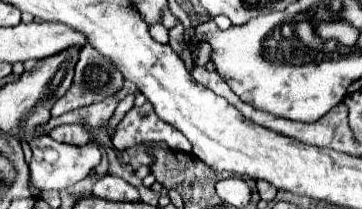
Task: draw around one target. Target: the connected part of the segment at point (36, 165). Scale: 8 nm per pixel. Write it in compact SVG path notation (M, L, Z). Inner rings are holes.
M44 136L30 142L30 148L34 152L32 162L30 162L32 186L38 190L64 190L84 180L102 160L102 152L96 142L88 142L86 146L70 146L70 144L54 142L50 136Z

